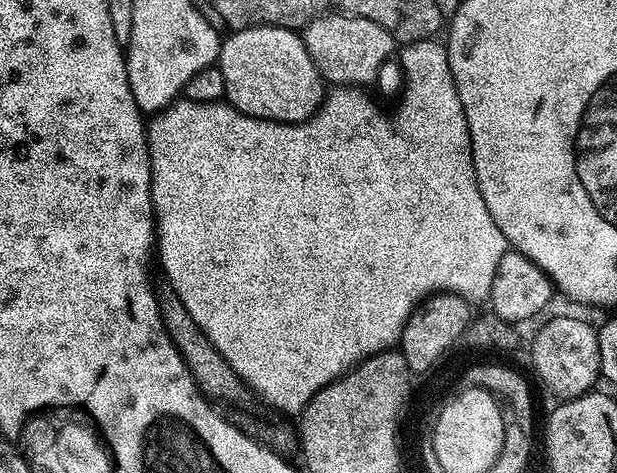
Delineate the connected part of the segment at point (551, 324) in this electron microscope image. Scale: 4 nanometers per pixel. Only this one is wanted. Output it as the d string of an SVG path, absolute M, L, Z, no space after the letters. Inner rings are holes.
M561 315L558 319L549 319L537 331L533 339L533 367L541 378L541 383L557 399L564 401L578 398L594 390L593 382L601 375L601 362L599 361L599 341L597 331L589 323L581 319L572 319L569 315Z

